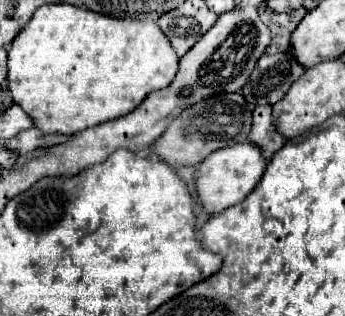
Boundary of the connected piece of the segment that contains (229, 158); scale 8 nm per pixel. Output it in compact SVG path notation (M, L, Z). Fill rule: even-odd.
M237 142L233 146L215 150L211 156L207 156L201 162L197 170L197 192L205 212L217 214L223 212L225 208L239 204L257 186L265 168L267 168L267 160L263 156L263 150L253 142Z

